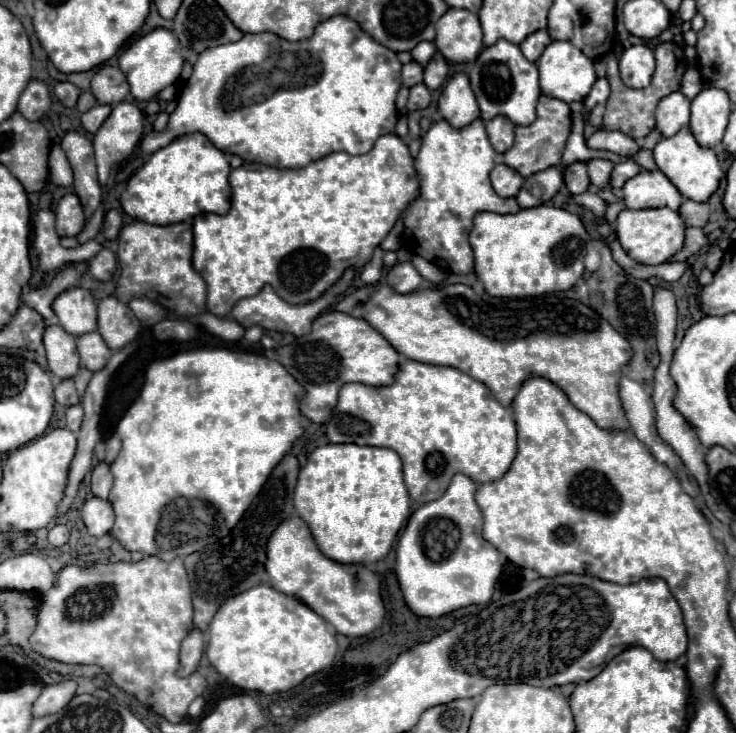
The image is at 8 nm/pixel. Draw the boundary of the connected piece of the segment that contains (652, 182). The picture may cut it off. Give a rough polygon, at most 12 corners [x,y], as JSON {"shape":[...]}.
{"shape":[[659,169],[623,185],[627,209],[671,207],[681,193]]}

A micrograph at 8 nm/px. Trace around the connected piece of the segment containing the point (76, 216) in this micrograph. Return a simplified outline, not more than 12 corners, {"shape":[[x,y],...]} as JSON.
{"shape":[[77,195],[57,201],[57,235],[81,231],[81,201]]}

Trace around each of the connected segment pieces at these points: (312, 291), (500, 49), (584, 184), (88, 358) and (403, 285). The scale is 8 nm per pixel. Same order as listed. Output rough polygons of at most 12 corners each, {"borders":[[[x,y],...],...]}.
{"borders":[[[393,133],[365,155],[231,171],[193,219],[225,317],[271,285],[321,297],[419,187]],[[499,39],[469,71],[483,121],[535,121],[537,65]],[[577,161],[563,169],[565,187],[579,195],[589,189],[587,165]],[[97,331],[77,337],[81,365],[99,371],[111,357]],[[395,263],[387,283],[397,293],[411,293],[423,285],[413,263]]]}

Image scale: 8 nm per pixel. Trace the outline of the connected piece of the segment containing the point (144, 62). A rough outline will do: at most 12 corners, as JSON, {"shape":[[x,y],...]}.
{"shape":[[157,27],[121,55],[131,95],[153,99],[183,67],[173,31]]}

